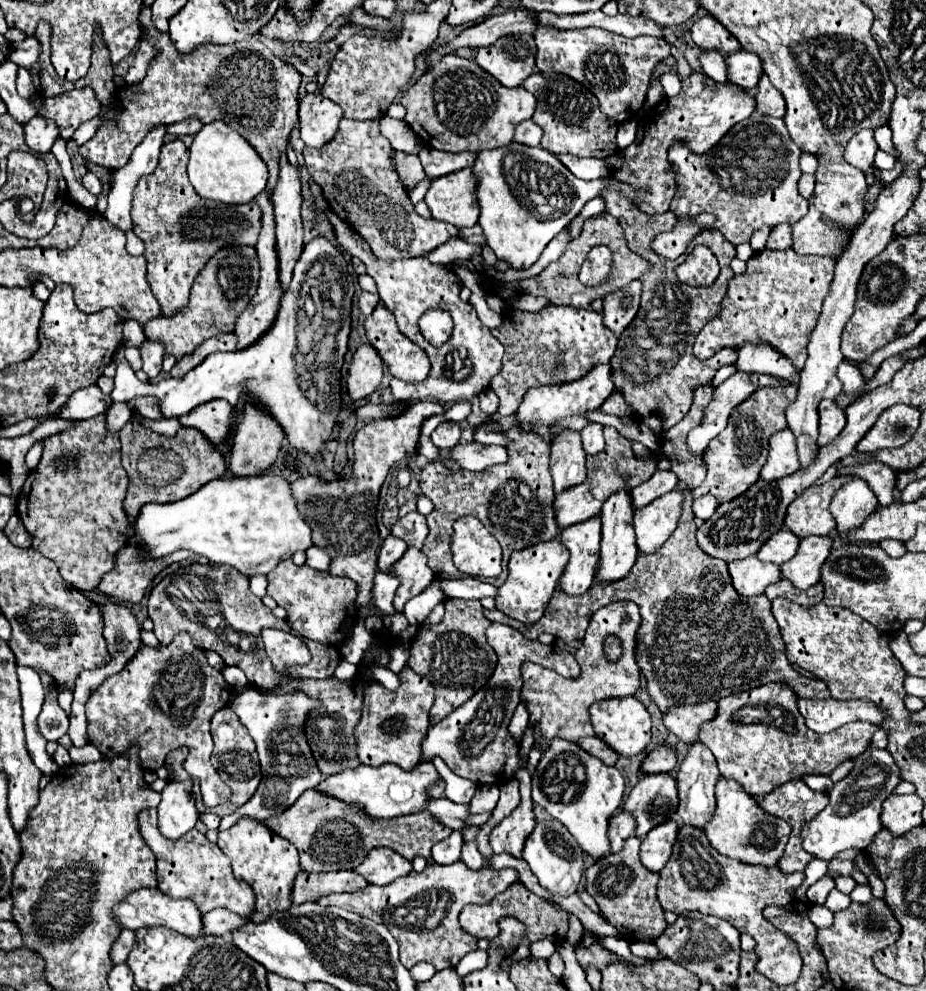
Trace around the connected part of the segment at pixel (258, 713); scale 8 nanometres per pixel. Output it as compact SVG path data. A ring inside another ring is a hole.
M247 685L239 691L235 691L233 699L229 701L229 707L237 713L239 721L247 727L249 735L253 737L261 761L261 785L257 787L255 795L237 809L237 813L231 813L221 819L219 831L229 829L233 823L239 819L251 817L265 821L271 815L283 813L289 805L297 801L297 797L319 785L321 781L321 771L317 769L317 763L313 759L311 747L305 737L305 719L313 709L319 709L319 701L311 701L311 697L305 697L301 689L297 693L281 693L281 695L267 695L261 693L259 689Z

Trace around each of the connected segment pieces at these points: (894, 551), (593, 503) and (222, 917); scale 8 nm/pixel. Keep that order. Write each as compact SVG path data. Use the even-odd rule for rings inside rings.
M885 539L885 541L879 541L879 547L885 549L891 557L901 557L905 555L905 545L901 541L895 541L895 539Z
M605 427L605 449L597 455L589 455L589 469L587 469L587 481L583 485L571 487L565 493L555 497L553 509L555 509L555 519L559 523L559 527L569 527L573 523L579 521L587 521L589 517L597 517L601 513L601 505L603 501L617 493L617 489L633 489L637 485L641 485L643 481L647 481L653 473L657 471L657 459L641 459L633 453L631 441L623 439L617 429L613 427Z
M213 909L203 915L203 929L207 935L227 935L233 929L239 929L245 925L245 917L237 917L235 913L229 913L227 909Z

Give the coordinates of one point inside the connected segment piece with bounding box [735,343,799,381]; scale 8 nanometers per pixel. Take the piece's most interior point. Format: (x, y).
(761, 358)

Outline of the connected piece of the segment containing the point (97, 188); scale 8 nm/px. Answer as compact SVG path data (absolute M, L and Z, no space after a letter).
M87 173L85 177L83 177L83 187L89 191L89 193L93 193L93 195L99 195L101 193L101 189L103 189L103 185L101 185L101 181L93 175L93 173Z

